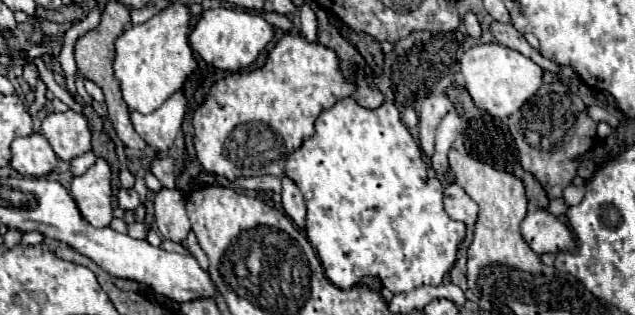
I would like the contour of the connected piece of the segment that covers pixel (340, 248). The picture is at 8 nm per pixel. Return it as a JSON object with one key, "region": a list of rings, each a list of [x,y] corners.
{"region":[[[347,97],[343,101],[339,101],[335,107],[323,111],[315,123],[315,135],[305,139],[305,143],[287,157],[287,165],[285,165],[285,175],[289,179],[293,179],[297,183],[297,187],[301,189],[303,197],[305,197],[305,205],[307,205],[307,239],[309,243],[317,249],[319,259],[325,267],[325,273],[329,277],[329,281],[341,289],[349,289],[353,285],[357,285],[361,281],[361,277],[379,277],[383,281],[383,285],[393,291],[393,293],[407,293],[413,291],[415,287],[421,285],[439,285],[443,281],[443,277],[451,271],[453,263],[455,263],[455,255],[459,249],[459,243],[465,239],[465,225],[459,221],[453,221],[445,209],[443,209],[443,185],[439,183],[439,179],[429,179],[427,177],[427,165],[421,157],[421,149],[417,147],[415,139],[411,137],[407,125],[403,125],[399,109],[391,103],[385,101],[381,107],[377,109],[365,109],[359,107],[359,103],[355,103],[353,97]]]}

